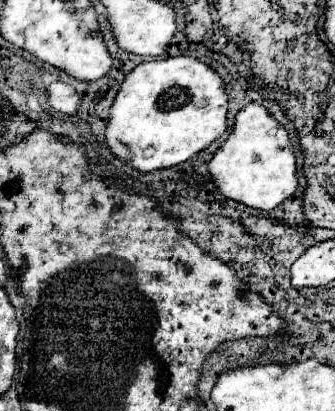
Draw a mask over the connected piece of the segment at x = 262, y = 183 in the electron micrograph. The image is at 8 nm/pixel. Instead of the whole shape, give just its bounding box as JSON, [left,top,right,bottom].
[207,104,297,210]

